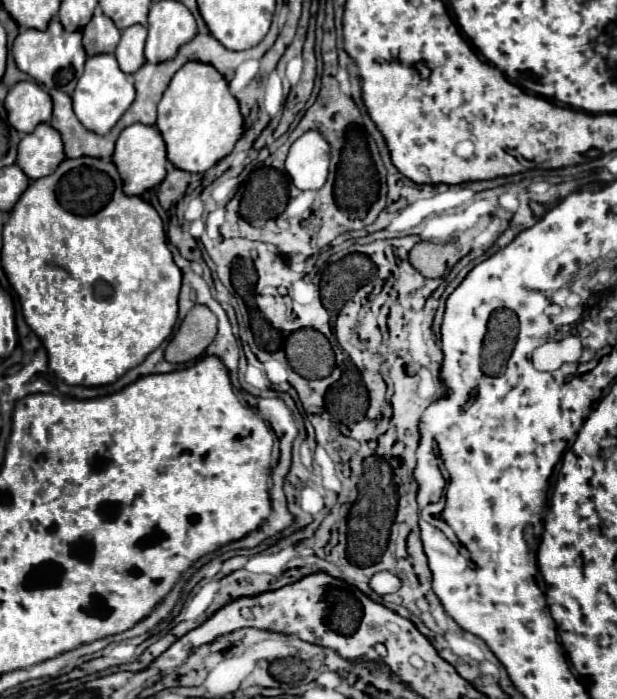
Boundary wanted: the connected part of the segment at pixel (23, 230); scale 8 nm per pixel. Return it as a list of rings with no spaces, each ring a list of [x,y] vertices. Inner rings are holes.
[[[86,156],[66,158],[54,174],[30,182],[10,212],[2,238],[2,266],[20,298],[24,320],[48,350],[50,370],[66,384],[112,384],[172,334],[182,272],[166,246],[162,220],[150,202],[126,196],[110,174],[96,170],[94,160],[88,164]],[[94,282],[106,282],[114,288],[108,300],[96,298]]]

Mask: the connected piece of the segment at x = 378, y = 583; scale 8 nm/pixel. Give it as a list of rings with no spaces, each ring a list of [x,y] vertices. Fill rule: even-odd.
[[[378,572],[372,576],[370,580],[370,588],[378,594],[392,594],[392,592],[398,592],[402,586],[402,580],[396,576],[396,574],[390,574],[390,572]]]

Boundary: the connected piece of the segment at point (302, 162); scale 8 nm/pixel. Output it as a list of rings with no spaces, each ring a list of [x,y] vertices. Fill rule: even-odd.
[[[320,132],[302,134],[288,152],[286,172],[300,190],[320,190],[328,176],[330,146]]]

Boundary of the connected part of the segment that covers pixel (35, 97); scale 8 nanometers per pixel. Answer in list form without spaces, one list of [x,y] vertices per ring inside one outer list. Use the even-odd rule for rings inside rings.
[[[18,82],[8,90],[4,100],[8,122],[22,134],[32,132],[38,124],[50,122],[50,94],[36,82]]]

